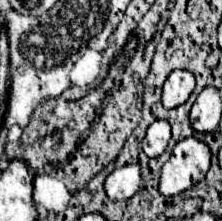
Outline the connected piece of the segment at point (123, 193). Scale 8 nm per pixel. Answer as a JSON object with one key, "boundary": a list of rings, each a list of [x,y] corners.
{"boundary":[[[126,165],[120,169],[114,169],[106,179],[106,193],[114,201],[130,199],[142,185],[140,177],[140,165]]]}

